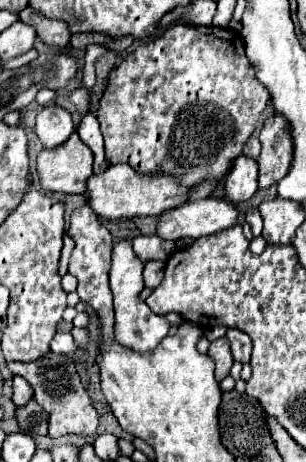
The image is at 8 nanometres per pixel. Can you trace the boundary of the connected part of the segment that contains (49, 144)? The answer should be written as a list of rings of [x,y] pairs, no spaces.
[[[50,104],[46,108],[42,108],[36,116],[36,134],[42,140],[42,144],[46,148],[54,148],[60,146],[62,142],[68,140],[68,136],[74,132],[72,126],[72,116],[68,110]]]

